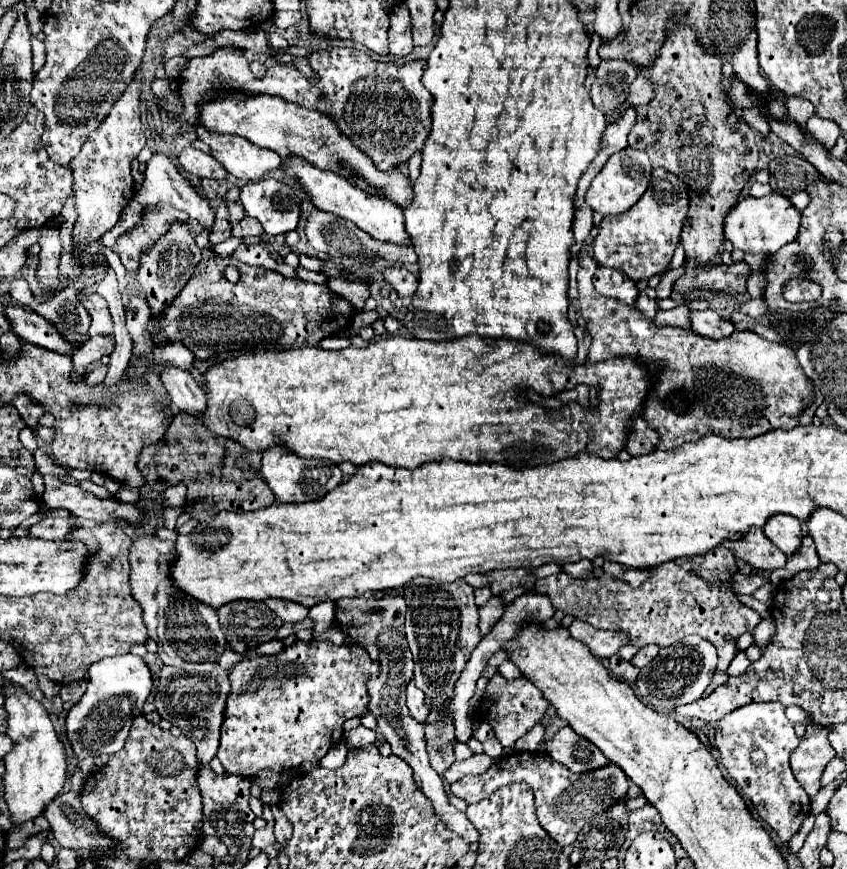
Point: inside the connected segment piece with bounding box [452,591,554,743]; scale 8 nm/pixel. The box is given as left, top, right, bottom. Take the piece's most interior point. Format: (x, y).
(532, 606)

